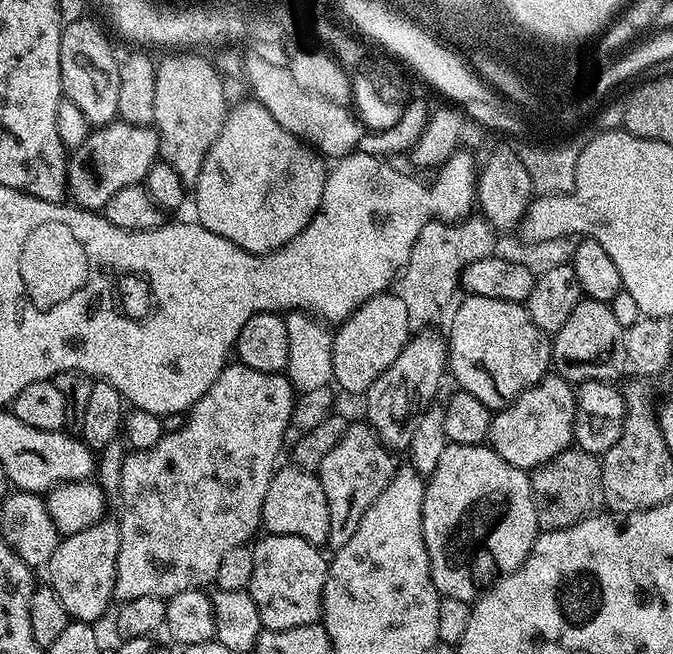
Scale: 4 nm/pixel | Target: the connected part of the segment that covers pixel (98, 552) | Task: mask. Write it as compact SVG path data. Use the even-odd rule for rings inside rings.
M105 518L94 526L86 526L86 530L78 530L78 534L70 534L61 539L54 550L54 558L50 558L46 569L47 583L58 594L62 606L66 606L66 614L73 621L95 625L109 612L116 595L116 567L118 566L118 546L120 545L120 525L115 519Z

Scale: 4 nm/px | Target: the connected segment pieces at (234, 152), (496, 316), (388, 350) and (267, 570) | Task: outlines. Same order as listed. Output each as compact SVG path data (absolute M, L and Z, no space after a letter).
M249 98L245 100L244 103L235 105L235 107L229 111L228 117L224 119L222 130L214 142L214 146L210 146L210 154L206 154L206 162L202 162L202 170L198 174L198 178L194 185L194 191L196 191L195 219L206 230L210 230L214 234L218 234L222 238L226 238L230 242L242 246L242 250L246 250L247 252L263 254L265 252L278 250L286 242L293 240L314 218L314 214L322 202L322 194L324 193L326 164L324 168L323 162L325 163L325 161L321 159L309 145L305 144L303 140L298 139L294 134L290 134L290 130L278 126L277 120L274 119L274 114L270 114L270 110L266 110L266 106L262 106L255 98Z
M465 295L446 331L447 371L463 391L474 394L487 408L499 410L514 403L552 368L549 333L534 324L524 304L498 298Z
M391 291L383 292L380 296L370 298L358 306L358 310L351 312L343 322L335 329L332 337L334 346L334 370L332 378L335 387L340 387L344 392L367 393L368 387L402 354L402 350L408 345L410 329L408 327L408 315L406 314L406 302Z
M271 534L261 535L251 549L254 554L254 575L246 591L250 598L254 598L254 606L258 606L261 629L281 632L294 630L294 626L317 623L328 573L328 560L320 553L323 551L302 538Z

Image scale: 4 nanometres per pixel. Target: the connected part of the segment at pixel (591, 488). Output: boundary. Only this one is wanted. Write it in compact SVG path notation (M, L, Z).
M569 446L554 458L550 458L550 462L531 469L532 497L538 514L540 532L574 526L587 516L597 515L605 507L600 461L601 457Z

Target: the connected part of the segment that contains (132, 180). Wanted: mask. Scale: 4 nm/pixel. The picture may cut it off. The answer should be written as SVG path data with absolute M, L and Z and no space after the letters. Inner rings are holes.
M123 122L101 124L89 131L82 146L71 149L68 158L68 196L77 208L102 210L118 190L143 185L148 171L158 163L160 133L155 127L134 126Z

